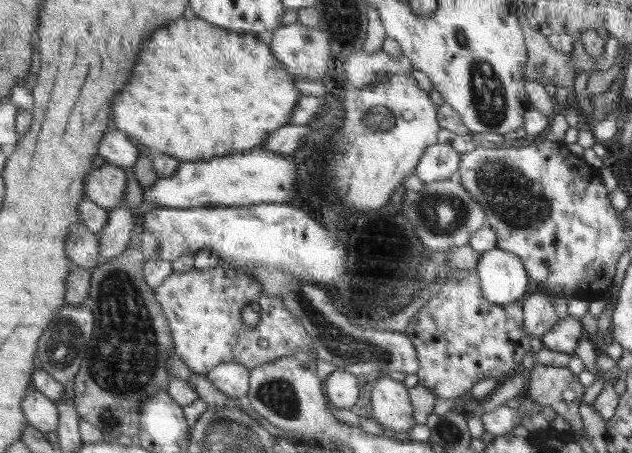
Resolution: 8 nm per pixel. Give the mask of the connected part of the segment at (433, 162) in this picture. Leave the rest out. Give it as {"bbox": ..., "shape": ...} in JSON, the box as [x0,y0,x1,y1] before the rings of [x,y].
{"bbox":[413,143,461,183],"shape":[[[436,143],[425,148],[413,175],[424,183],[449,179],[459,171],[461,153],[449,144]]]}

